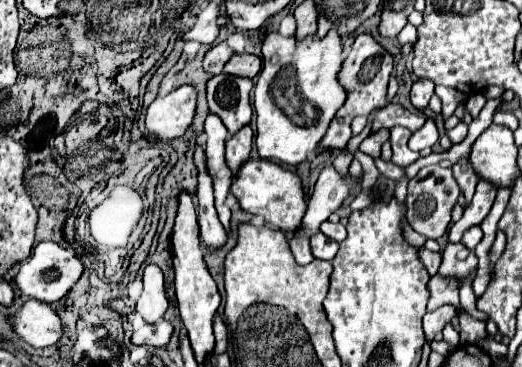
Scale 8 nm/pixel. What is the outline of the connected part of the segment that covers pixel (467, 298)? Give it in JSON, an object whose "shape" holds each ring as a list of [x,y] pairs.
{"shape":[[[476,270],[471,272],[469,276],[463,281],[462,288],[460,288],[460,300],[462,300],[462,304],[464,304],[464,310],[466,312],[474,312],[474,314],[478,314],[478,318],[480,320],[486,320],[488,316],[482,312],[478,312],[478,308],[476,308],[476,296],[474,296],[474,292],[472,292],[472,282],[476,276]]]}

